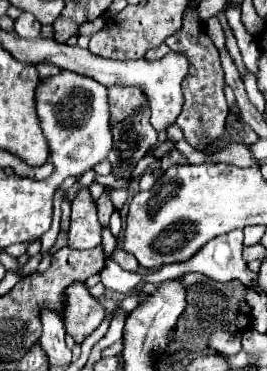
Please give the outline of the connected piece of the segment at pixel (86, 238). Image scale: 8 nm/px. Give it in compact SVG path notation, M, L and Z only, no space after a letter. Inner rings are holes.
M81 189L71 207L69 247L93 249L101 245L101 225L97 221L97 207L89 197L89 189Z

